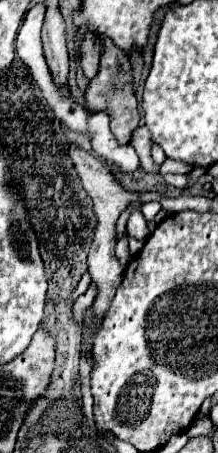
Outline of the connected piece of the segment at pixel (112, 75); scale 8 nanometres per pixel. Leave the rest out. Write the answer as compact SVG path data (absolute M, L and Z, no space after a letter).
M108 39L102 41L102 59L100 59L100 71L90 81L90 87L86 91L86 105L90 111L104 111L110 115L110 131L120 143L130 143L132 131L138 127L140 115L138 115L138 101L132 89L132 63L124 51L118 47L112 47Z

